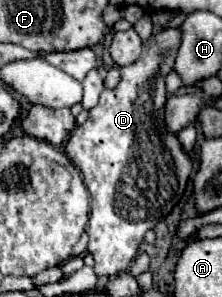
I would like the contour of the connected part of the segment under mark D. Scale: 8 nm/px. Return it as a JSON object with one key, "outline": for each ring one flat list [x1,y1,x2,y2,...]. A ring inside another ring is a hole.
{"outline":[[162,30,152,34,142,48,142,56,130,64,120,68,122,80,116,90,104,90,100,102,90,110,88,120,74,128,68,144,66,154,68,158,80,168,84,184,92,194,92,210,90,210,90,224,88,224,88,252,94,256,94,270,98,276,116,276,126,272,134,258,138,256,138,248,144,242,144,234,162,222,172,208,178,204,186,192,186,184,192,174,192,158,184,152,178,136,168,132,164,122,164,102,166,102,166,86,164,78,174,68,176,50,180,44,178,30]]}

